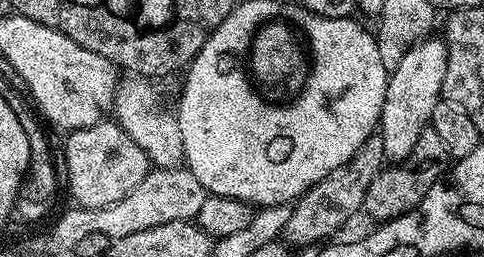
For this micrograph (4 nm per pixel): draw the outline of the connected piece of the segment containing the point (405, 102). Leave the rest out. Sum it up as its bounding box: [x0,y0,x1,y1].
[377,36,447,163]

